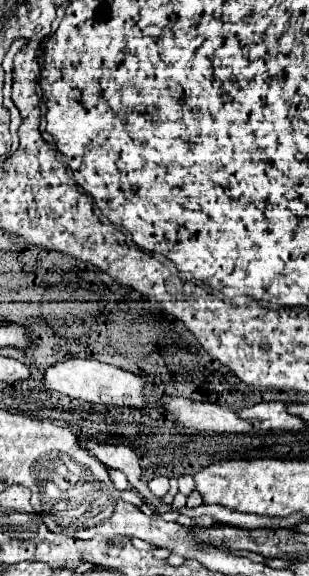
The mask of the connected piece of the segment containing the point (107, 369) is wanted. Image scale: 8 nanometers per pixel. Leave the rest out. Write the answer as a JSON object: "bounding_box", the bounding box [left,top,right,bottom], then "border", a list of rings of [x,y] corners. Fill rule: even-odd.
{"bounding_box":[45,358,147,408],"border":[[[69,358],[67,362],[59,362],[45,370],[45,388],[57,390],[61,394],[73,396],[77,400],[83,400],[95,404],[109,404],[109,406],[131,406],[131,408],[147,408],[147,396],[145,378],[127,372],[123,368],[103,364],[99,360],[83,360],[83,358]]]}

